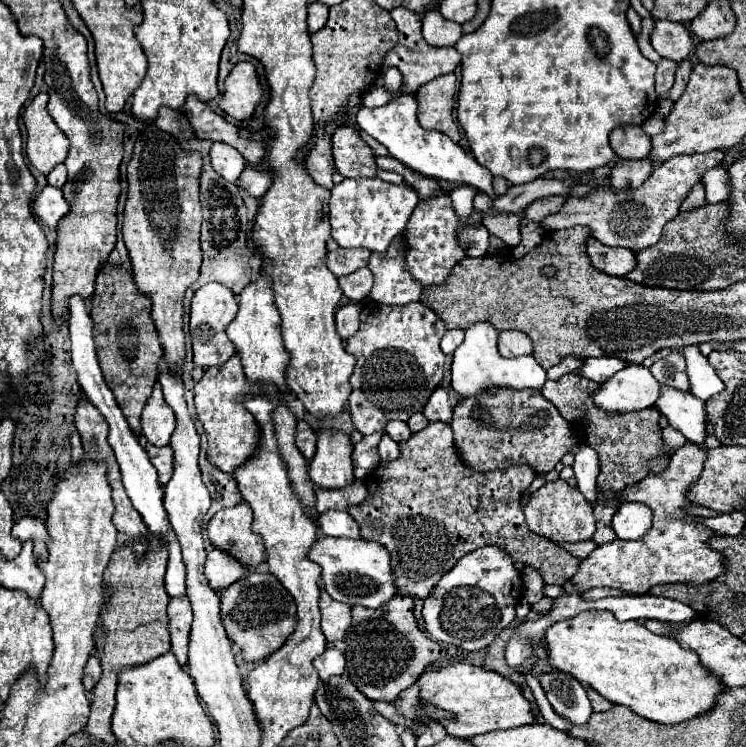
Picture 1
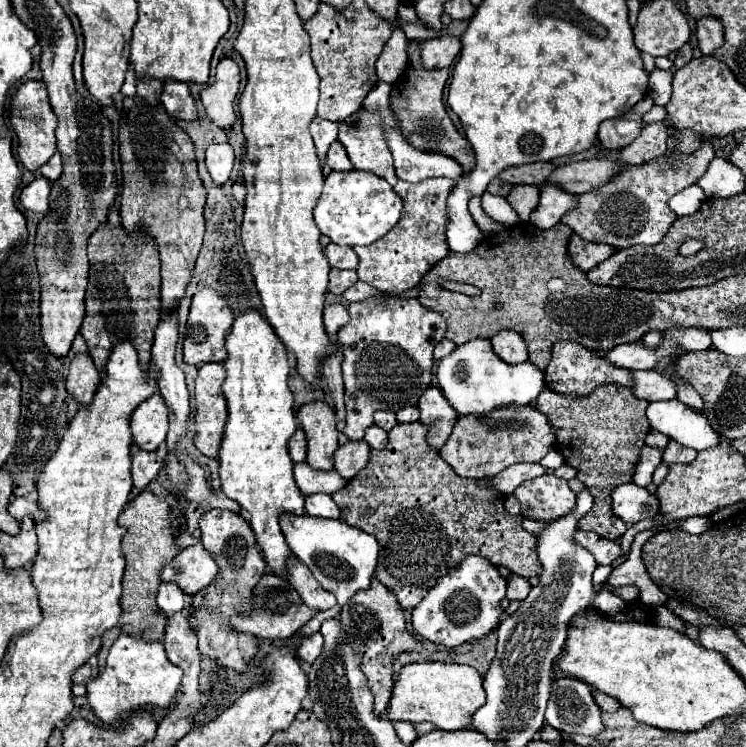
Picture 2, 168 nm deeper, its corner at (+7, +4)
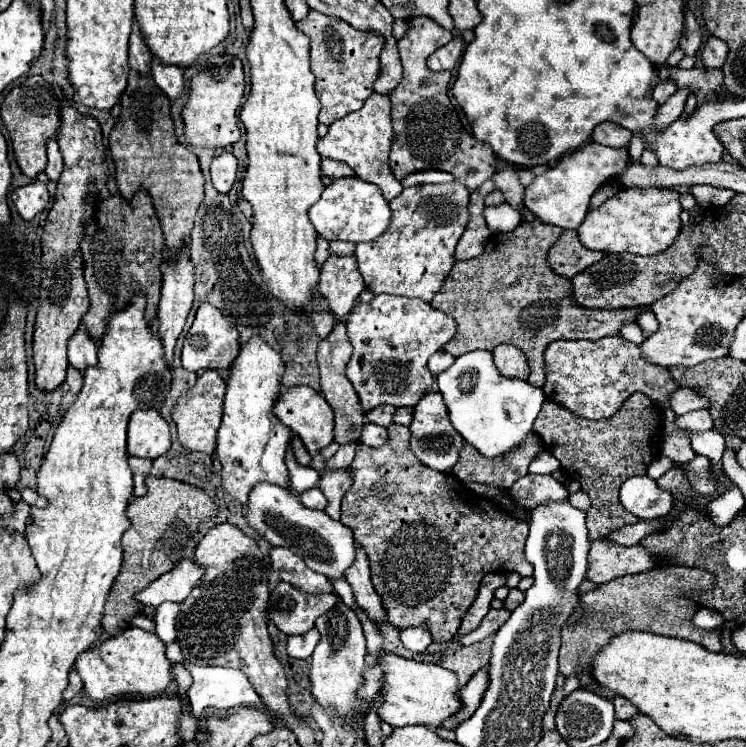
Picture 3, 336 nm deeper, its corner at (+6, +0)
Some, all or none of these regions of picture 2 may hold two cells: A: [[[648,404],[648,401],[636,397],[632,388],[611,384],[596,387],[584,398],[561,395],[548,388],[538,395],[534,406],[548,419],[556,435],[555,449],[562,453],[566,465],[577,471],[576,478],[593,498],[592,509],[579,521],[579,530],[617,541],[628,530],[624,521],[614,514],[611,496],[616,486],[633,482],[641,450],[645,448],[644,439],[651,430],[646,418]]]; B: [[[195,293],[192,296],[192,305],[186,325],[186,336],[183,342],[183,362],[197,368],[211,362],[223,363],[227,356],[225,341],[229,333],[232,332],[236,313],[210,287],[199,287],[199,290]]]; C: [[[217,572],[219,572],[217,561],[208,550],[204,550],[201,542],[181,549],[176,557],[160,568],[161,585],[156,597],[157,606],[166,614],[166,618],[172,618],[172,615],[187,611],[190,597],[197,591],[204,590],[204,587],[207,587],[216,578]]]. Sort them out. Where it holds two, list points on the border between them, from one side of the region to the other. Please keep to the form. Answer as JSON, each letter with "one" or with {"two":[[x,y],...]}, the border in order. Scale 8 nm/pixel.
{"A":"one","B":"one","C":{"two":[[161,582],[165,581],[176,585],[189,597]]}}

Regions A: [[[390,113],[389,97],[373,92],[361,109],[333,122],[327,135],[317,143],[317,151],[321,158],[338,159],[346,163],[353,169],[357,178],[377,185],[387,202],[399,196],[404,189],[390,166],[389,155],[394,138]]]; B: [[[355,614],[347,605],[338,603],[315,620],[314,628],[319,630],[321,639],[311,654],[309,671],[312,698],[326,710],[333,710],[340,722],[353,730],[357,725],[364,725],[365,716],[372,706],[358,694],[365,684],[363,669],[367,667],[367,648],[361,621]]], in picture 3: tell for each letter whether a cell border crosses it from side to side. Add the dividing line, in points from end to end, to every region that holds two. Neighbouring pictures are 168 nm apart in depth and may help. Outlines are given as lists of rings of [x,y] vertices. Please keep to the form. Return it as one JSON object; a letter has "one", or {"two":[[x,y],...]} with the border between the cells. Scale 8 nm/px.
{"A":"one","B":"one"}

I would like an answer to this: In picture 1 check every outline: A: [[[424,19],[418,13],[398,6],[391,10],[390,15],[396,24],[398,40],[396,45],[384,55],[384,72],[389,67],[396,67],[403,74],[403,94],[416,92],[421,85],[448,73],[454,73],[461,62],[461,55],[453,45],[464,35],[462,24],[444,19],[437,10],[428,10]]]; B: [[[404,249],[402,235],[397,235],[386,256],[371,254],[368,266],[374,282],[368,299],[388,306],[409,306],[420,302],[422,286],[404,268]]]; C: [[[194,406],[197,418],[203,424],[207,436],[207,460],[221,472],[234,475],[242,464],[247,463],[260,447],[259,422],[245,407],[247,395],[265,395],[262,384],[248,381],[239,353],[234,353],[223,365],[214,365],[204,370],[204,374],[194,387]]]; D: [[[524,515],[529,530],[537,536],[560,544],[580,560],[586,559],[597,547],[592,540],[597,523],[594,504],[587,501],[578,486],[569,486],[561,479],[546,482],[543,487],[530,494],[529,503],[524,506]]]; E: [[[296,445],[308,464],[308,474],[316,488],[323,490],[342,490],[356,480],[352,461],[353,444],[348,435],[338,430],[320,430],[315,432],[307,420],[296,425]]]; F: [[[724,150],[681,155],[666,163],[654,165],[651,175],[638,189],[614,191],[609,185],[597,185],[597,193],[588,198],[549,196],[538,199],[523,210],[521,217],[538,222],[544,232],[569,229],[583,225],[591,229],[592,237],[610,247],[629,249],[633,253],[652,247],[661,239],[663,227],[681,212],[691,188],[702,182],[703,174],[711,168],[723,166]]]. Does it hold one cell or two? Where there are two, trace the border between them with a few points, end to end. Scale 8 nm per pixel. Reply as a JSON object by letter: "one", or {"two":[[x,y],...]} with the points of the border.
{"A":{"two":[[422,19],[421,35],[428,44],[433,46],[451,46]]},"B":"one","C":"one","D":{"two":[[591,540],[562,542],[560,544]]},"E":{"two":[[316,432],[315,449],[309,462]]},"F":{"two":[[566,196],[557,212],[547,214],[538,222]]}}

